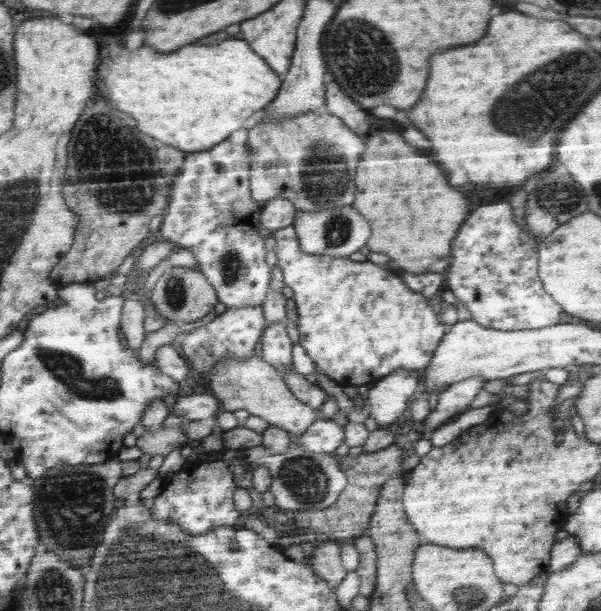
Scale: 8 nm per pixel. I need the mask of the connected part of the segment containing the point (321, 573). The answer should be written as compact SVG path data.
M327 540L304 564L312 567L319 578L324 578L337 588L347 575L341 560L341 549L340 542Z

